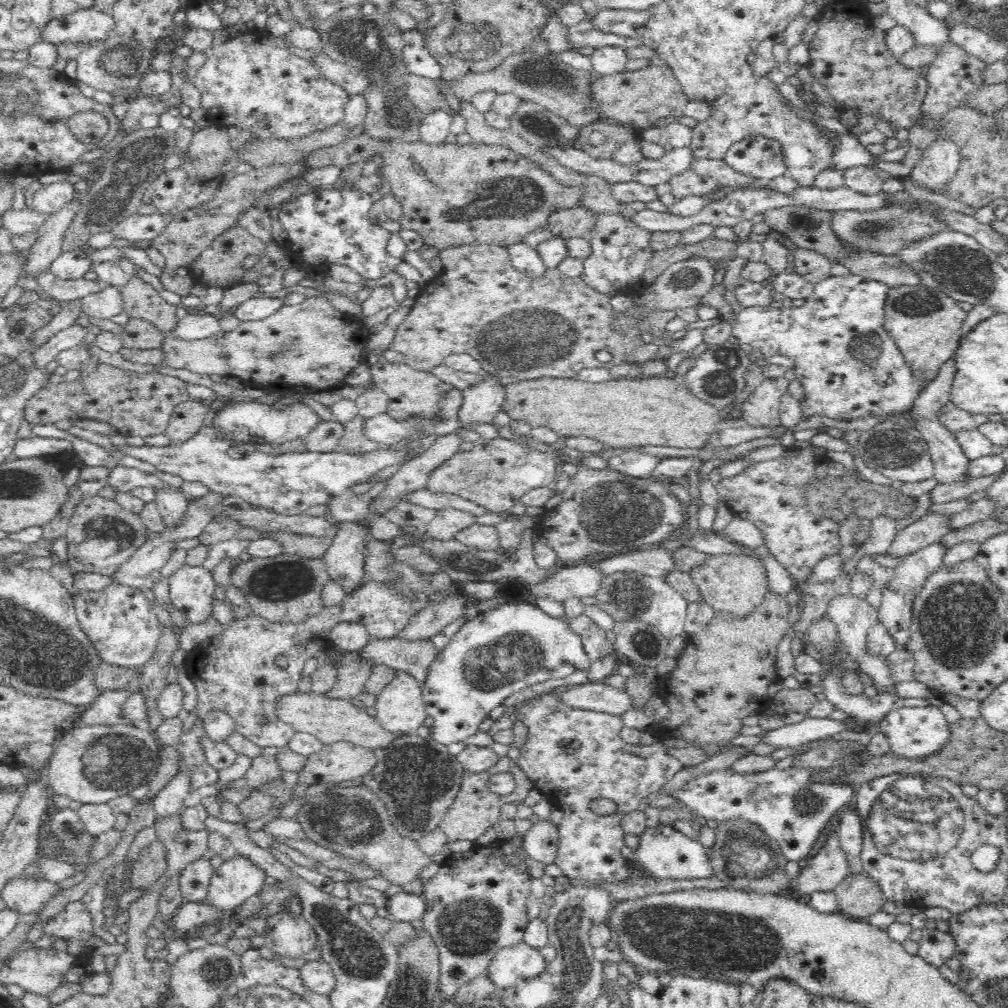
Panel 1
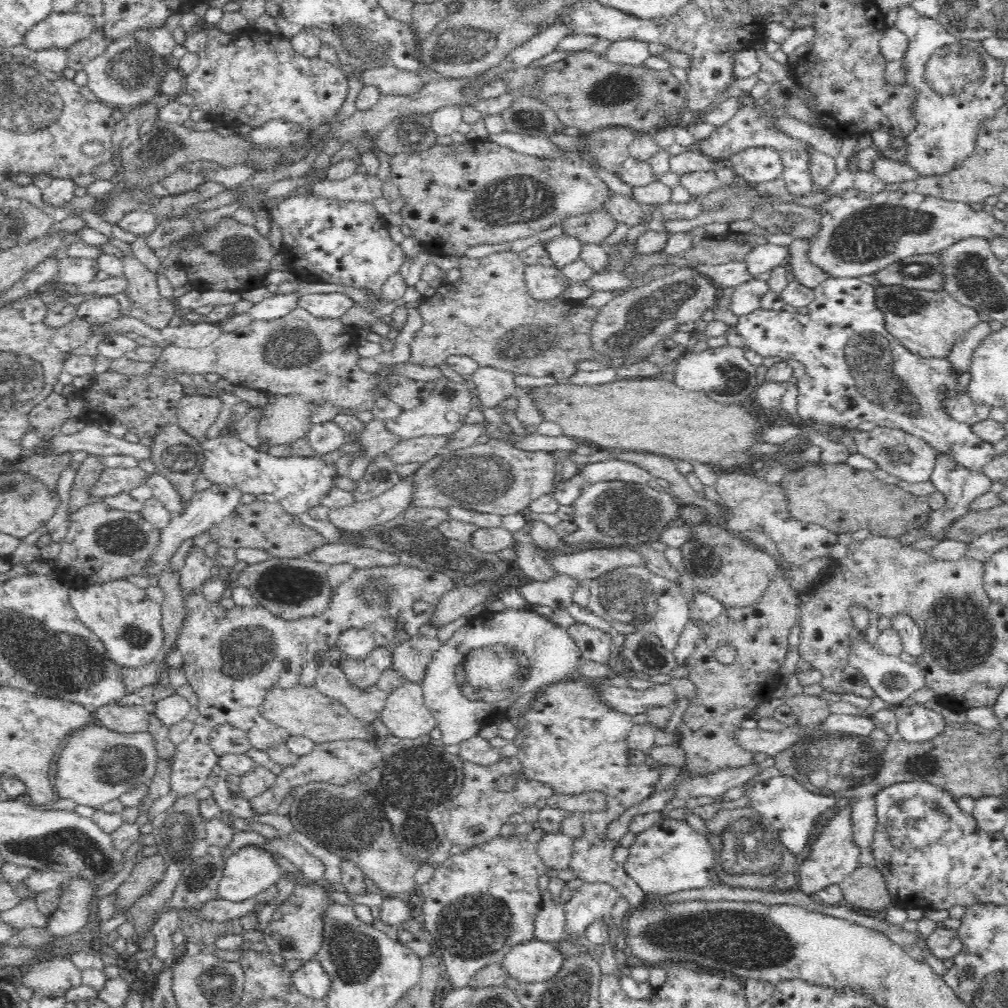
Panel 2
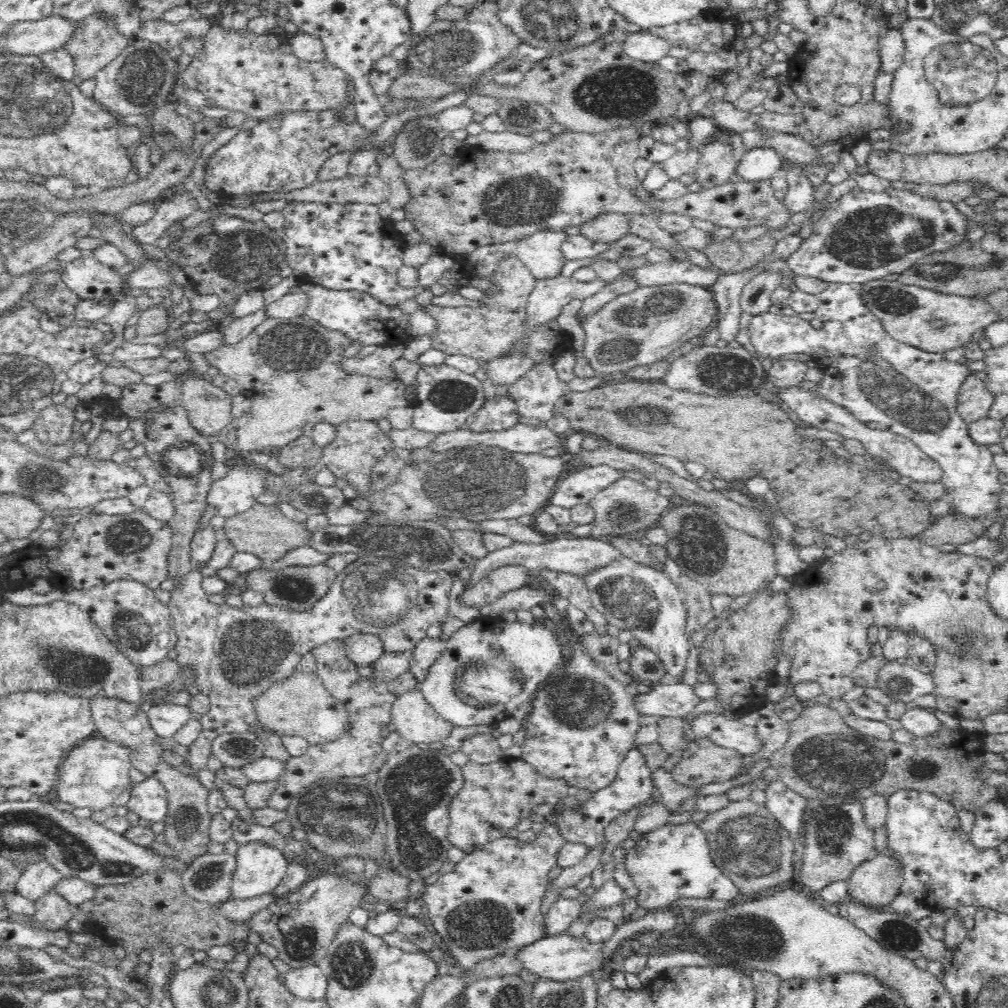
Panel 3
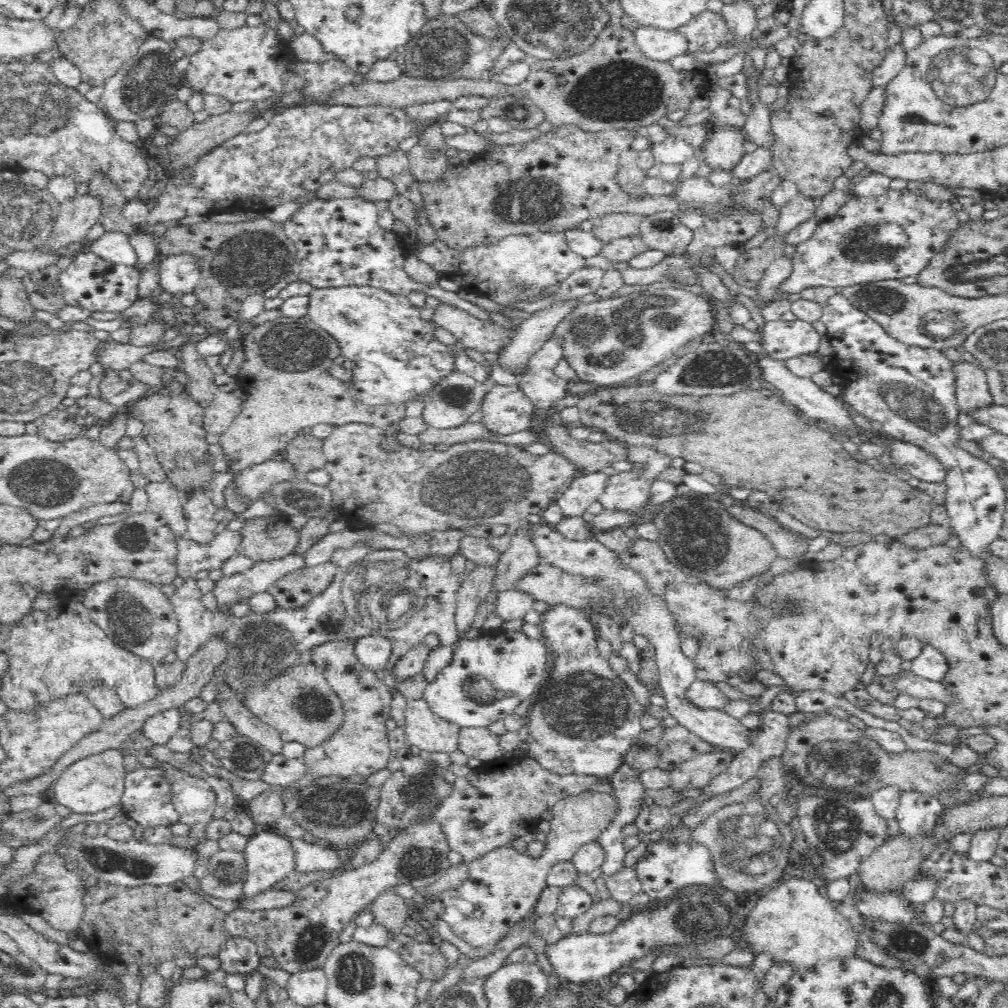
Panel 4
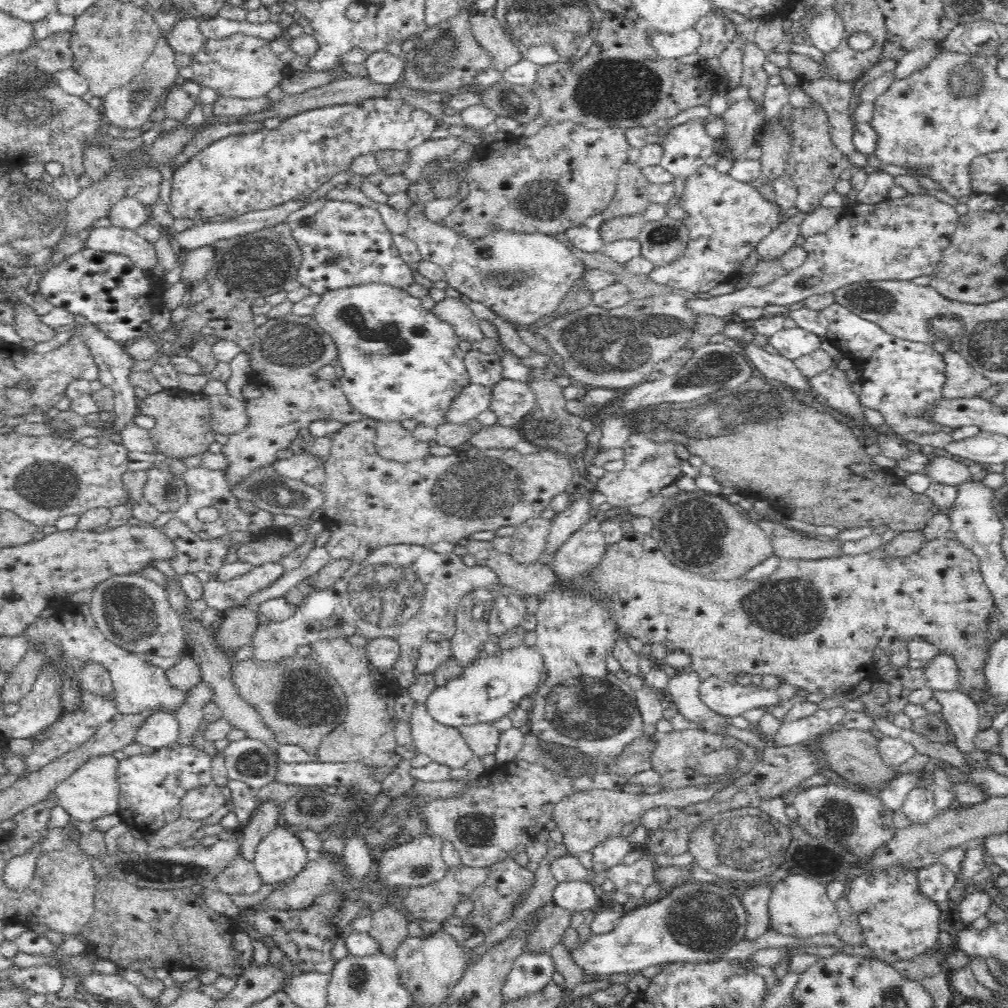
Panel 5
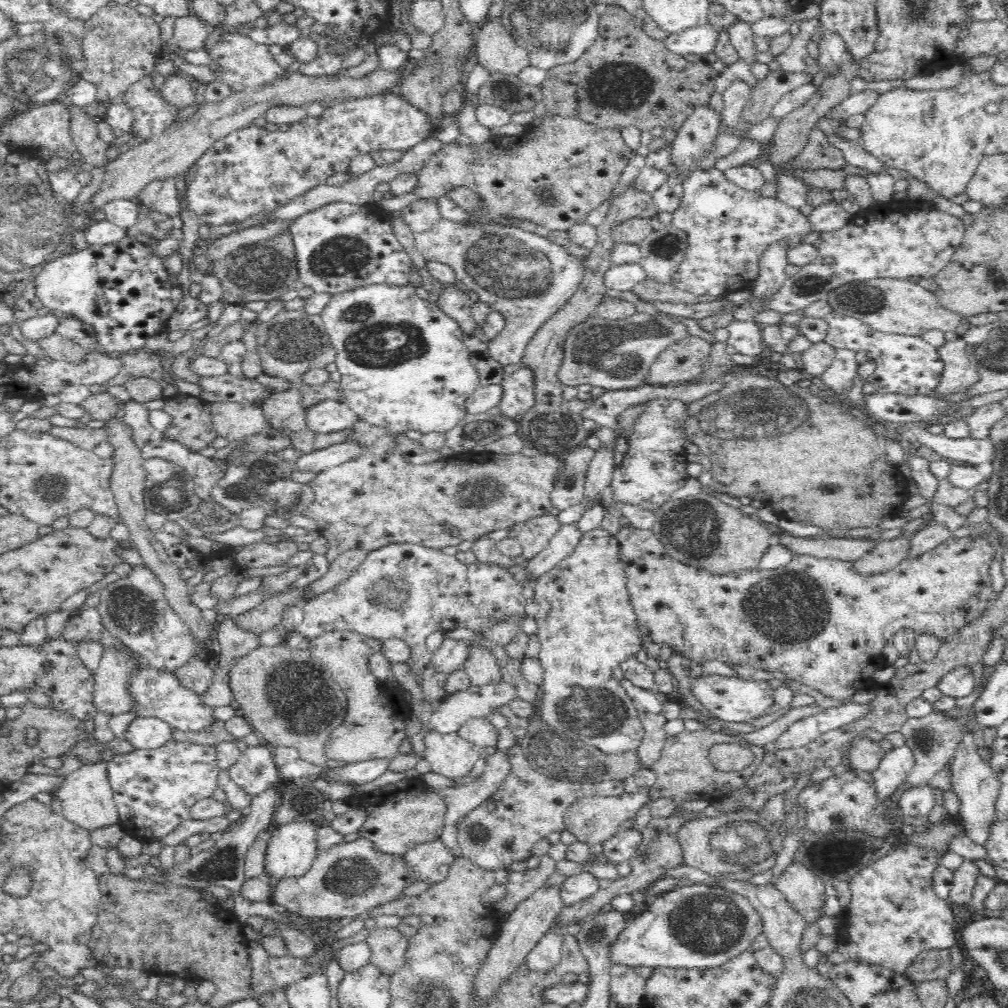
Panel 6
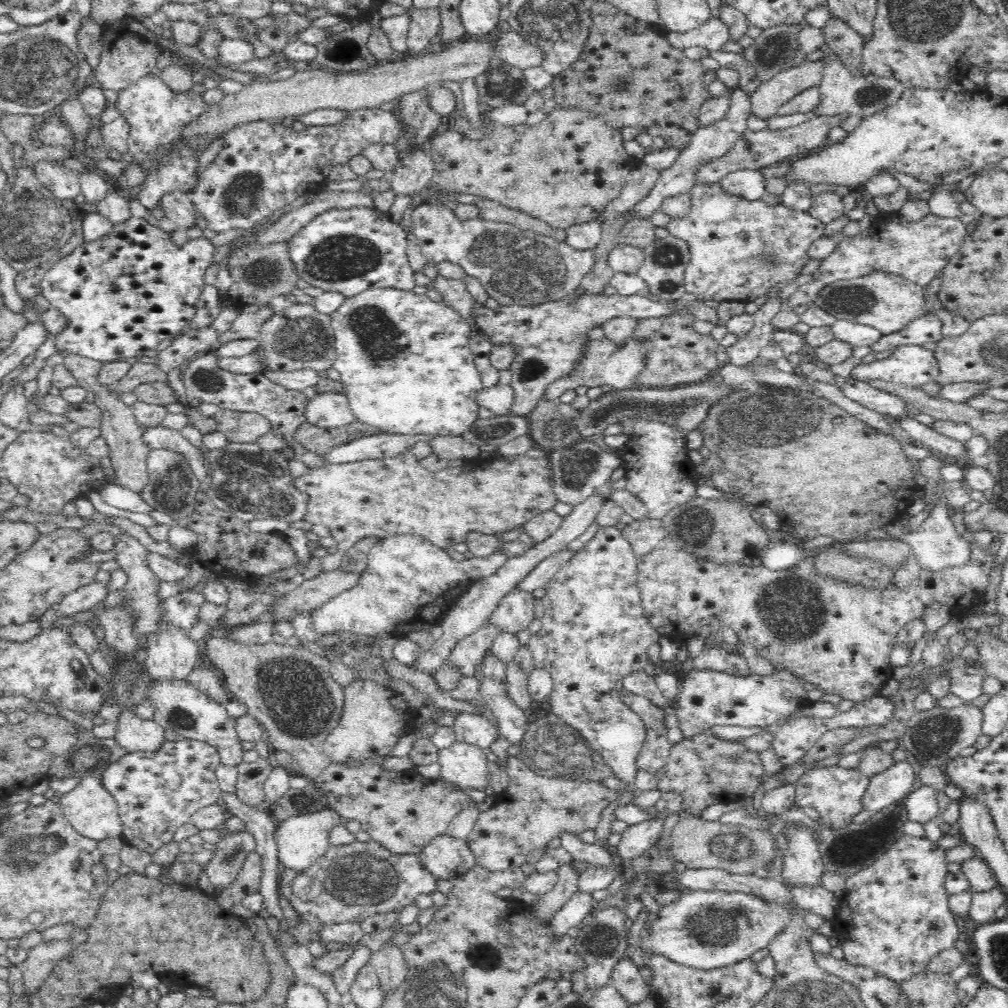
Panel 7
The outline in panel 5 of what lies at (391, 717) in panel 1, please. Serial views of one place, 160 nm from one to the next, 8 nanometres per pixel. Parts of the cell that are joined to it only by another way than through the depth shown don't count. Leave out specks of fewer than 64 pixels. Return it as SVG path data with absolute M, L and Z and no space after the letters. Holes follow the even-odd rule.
M415 702L411 711L411 736L418 753L427 754L430 760L450 766L451 769L464 767L473 757L470 747L463 739L459 727L442 724L428 712L425 704Z

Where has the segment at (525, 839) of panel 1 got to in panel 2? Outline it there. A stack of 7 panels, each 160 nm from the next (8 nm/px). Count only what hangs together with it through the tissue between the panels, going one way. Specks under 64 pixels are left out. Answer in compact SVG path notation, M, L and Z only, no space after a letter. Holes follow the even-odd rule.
M560 831L544 833L537 842L537 855L548 870L555 868L561 871L567 868L571 859L572 841L572 837L568 837Z

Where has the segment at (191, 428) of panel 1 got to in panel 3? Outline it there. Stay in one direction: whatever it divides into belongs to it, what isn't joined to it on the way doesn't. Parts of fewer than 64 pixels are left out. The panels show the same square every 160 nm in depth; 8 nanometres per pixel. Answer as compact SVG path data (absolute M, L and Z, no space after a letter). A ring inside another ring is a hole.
M189 372L182 379L183 394L182 405L188 413L188 421L194 430L208 437L217 436L232 420L232 396L211 384L207 376L200 376L196 373Z

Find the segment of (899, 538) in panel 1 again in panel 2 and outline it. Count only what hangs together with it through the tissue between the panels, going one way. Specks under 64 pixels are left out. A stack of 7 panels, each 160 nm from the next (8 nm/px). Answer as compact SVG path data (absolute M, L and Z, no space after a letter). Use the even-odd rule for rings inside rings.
M945 452L937 453L936 466L930 481L933 483L936 491L942 491L946 495L946 504L929 514L926 522L923 522L919 528L919 534L920 538L934 538L938 542L943 542L947 538L949 526L952 526L958 518L969 511L967 509L969 502L972 502L980 495L990 492L991 486L994 483L982 472L965 468L950 453Z

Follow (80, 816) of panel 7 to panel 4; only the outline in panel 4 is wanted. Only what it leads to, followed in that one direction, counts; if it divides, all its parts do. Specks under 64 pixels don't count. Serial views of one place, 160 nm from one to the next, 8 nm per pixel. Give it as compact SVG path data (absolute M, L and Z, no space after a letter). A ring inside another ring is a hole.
M107 748L99 753L90 753L90 756L75 760L60 773L50 786L48 798L68 807L72 813L94 814L121 802L126 774L124 756L119 748Z

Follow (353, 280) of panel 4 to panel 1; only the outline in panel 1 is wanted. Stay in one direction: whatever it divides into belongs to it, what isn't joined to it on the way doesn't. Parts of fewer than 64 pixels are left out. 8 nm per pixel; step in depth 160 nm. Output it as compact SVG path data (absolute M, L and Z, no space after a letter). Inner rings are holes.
M347 185L340 190L312 190L280 205L273 214L288 232L285 250L294 266L302 266L305 272L315 275L327 274L330 264L346 265L364 279L380 278L394 271L402 259L388 252L391 232L371 222L369 211L373 202L370 195Z

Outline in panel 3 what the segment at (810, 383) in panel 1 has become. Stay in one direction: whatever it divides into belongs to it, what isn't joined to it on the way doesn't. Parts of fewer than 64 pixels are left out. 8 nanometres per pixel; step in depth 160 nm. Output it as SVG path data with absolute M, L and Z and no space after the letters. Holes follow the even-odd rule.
M827 283L827 287L817 294L819 307L815 316L821 319L822 328L814 328L810 319L801 319L798 315L779 315L769 310L752 315L746 328L750 335L750 349L770 358L778 359L786 354L806 354L812 358L812 364L821 372L818 388L811 390L814 397L846 409L858 423L878 423L879 429L906 436L943 469L940 481L945 486L943 499L956 512L968 517L991 515L998 510L999 496L1003 491L998 468L993 464L995 455L984 444L973 440L969 424L956 411L960 387L974 372L965 363L947 360L943 353L926 352L894 340L885 331L882 321L866 306L860 292L860 283Z

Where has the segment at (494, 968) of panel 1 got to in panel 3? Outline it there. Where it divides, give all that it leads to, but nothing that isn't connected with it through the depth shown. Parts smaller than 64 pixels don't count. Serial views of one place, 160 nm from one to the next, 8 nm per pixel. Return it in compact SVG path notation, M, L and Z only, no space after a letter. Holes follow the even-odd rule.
M568 933L555 936L544 936L533 944L523 947L517 954L518 961L522 963L523 969L537 978L544 980L572 980L585 972L593 972L602 969L606 960L602 953L603 944L590 944L588 938L583 936L572 937Z

